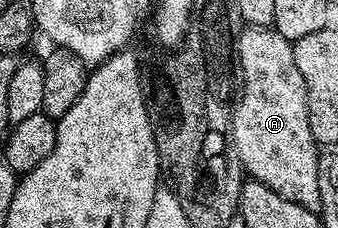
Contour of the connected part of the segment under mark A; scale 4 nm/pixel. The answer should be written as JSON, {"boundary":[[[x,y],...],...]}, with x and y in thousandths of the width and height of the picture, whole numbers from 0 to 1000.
{"boundary":[[[728,114],[698,158],[698,232],[716,316],[713,404],[689,478],[683,544],[683,645],[692,667],[701,658],[698,711],[746,781],[790,811],[814,846],[849,864],[849,882],[873,882],[873,899],[896,899],[914,925],[947,930],[938,737],[944,632],[926,614],[920,583],[908,390],[896,373],[896,320],[885,320],[885,298],[873,289],[864,184],[840,171],[817,127]]]}

